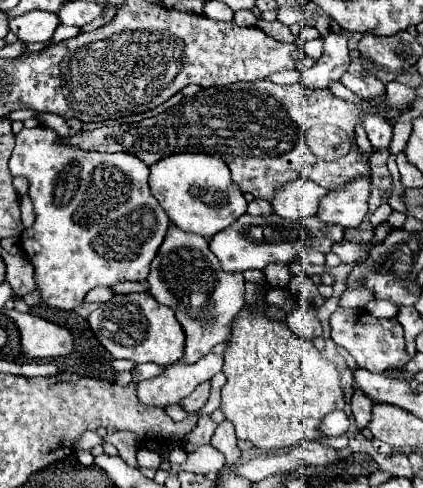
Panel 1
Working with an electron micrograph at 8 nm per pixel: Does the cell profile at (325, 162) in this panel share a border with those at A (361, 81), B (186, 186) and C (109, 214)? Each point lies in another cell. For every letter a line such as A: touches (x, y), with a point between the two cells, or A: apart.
A: touches (376, 97)
B: touches (209, 154)
C: touches (104, 152)

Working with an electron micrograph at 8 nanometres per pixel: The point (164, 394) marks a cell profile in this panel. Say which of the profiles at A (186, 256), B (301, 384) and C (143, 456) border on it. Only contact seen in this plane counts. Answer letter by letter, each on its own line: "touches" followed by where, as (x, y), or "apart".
A: touches (197, 359)
B: touches (223, 362)
C: apart

